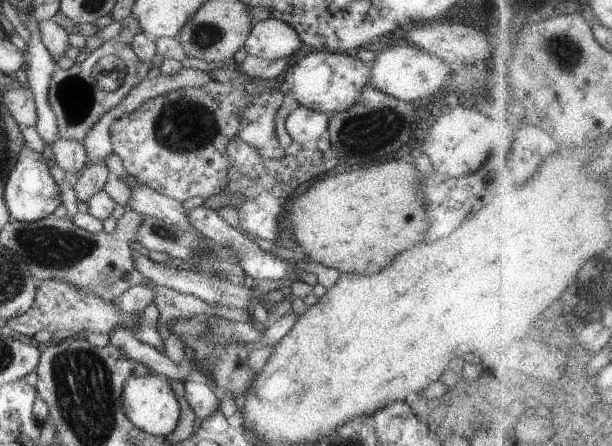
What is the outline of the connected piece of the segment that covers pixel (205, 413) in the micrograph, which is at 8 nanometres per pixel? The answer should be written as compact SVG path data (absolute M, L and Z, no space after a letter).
M194 381L183 382L184 399L190 409L196 413L196 417L203 420L210 417L214 411L218 411L221 405L221 396L214 393L213 387L207 383L195 383Z

